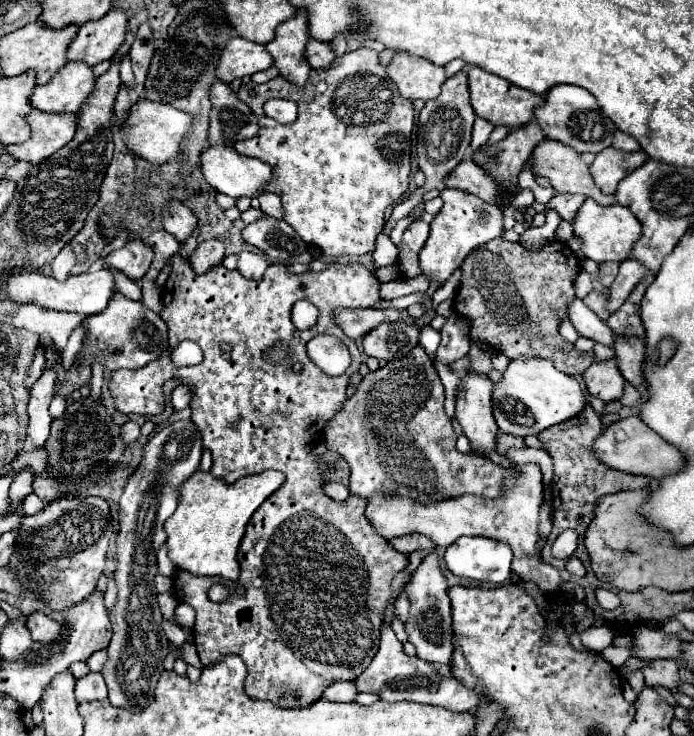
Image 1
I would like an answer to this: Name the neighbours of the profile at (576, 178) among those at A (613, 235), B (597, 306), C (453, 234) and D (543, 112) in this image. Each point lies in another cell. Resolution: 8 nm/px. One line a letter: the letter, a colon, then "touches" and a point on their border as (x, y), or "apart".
A: touches (599, 203)
B: apart
C: apart
D: touches (564, 144)

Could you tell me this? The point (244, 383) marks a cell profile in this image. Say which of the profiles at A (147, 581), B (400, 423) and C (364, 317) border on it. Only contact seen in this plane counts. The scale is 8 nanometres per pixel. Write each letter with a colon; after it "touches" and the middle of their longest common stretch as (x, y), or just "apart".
A: touches (199, 432)
B: touches (339, 410)
C: touches (339, 326)

